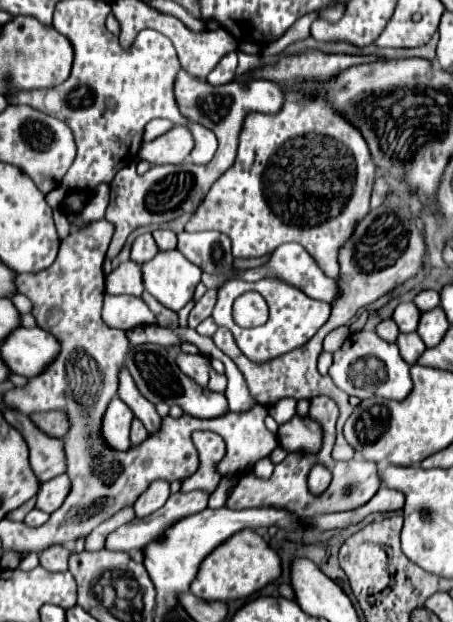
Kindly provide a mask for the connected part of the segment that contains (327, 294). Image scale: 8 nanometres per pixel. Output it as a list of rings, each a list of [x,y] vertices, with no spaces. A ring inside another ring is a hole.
[[[283,244],[279,246],[271,259],[257,267],[257,269],[251,269],[251,271],[243,271],[243,273],[237,273],[235,277],[239,279],[245,279],[245,281],[257,281],[257,279],[262,279],[265,277],[276,277],[297,287],[297,289],[303,289],[307,295],[315,297],[315,299],[321,299],[321,301],[333,301],[339,297],[339,287],[337,287],[337,281],[335,279],[329,279],[323,275],[323,271],[317,267],[317,263],[313,261],[313,257],[305,251],[305,249],[300,244]],[[289,271],[289,273],[287,273]]]

